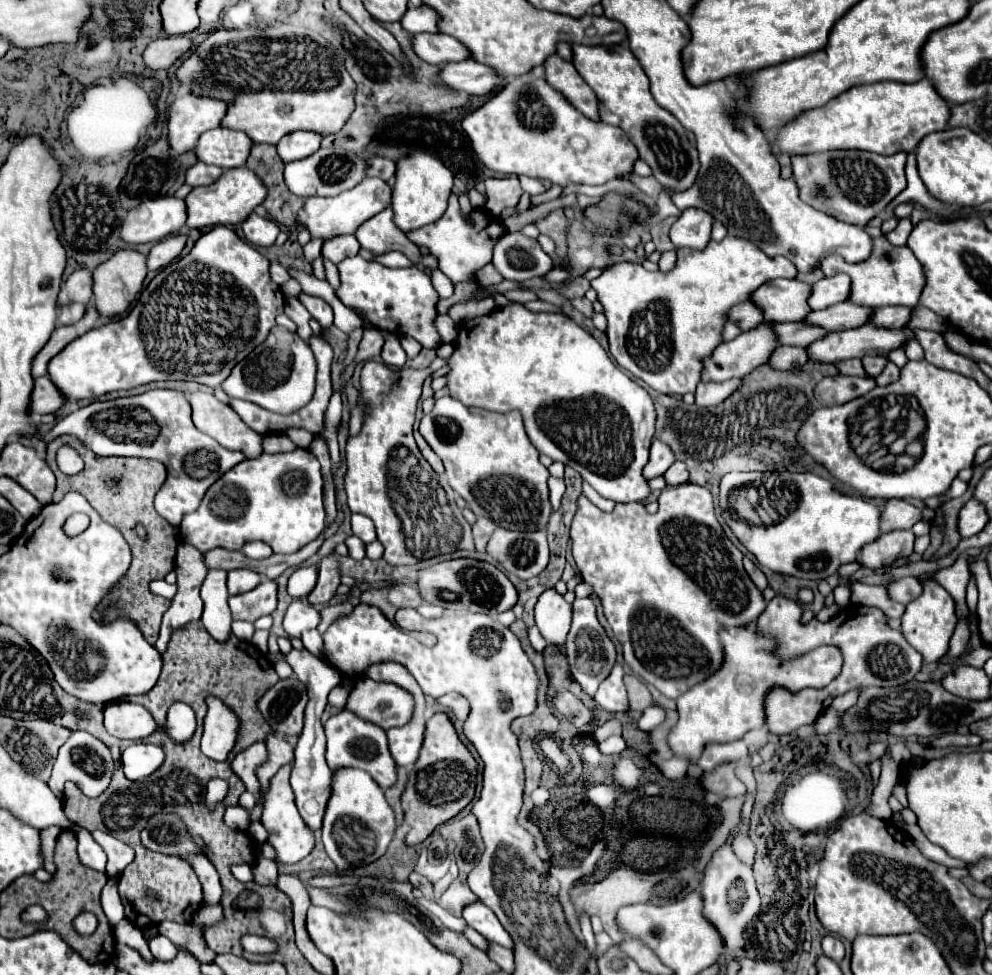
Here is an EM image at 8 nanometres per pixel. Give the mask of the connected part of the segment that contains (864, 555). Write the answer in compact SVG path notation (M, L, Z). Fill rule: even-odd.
M890 531L882 533L878 541L868 543L862 547L858 561L862 567L868 569L880 569L892 565L898 557L908 557L912 553L914 545L914 533L912 531Z

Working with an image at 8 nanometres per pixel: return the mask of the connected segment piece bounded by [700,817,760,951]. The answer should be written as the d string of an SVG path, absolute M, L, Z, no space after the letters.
M740 817L738 825L730 831L726 843L712 855L710 863L706 865L706 869L702 873L702 881L700 881L700 891L704 897L704 913L714 923L714 927L720 929L726 951L738 949L744 945L744 929L760 909L760 897L756 891L752 869L746 863L742 863L732 849L734 839L742 833L742 825L744 825L744 821Z

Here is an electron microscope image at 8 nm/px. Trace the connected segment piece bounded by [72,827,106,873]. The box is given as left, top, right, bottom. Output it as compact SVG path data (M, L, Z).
M74 827L72 829L76 839L78 839L78 859L82 865L104 873L106 871L106 853L104 849L94 841L92 833L82 829L82 827Z

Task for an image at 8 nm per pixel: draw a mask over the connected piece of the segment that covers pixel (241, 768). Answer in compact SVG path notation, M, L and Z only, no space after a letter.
M254 743L250 749L244 749L242 753L236 755L236 759L232 761L232 769L234 773L244 781L246 791L250 793L258 793L258 775L256 769L262 767L266 763L268 755L266 755L266 745L264 743Z

